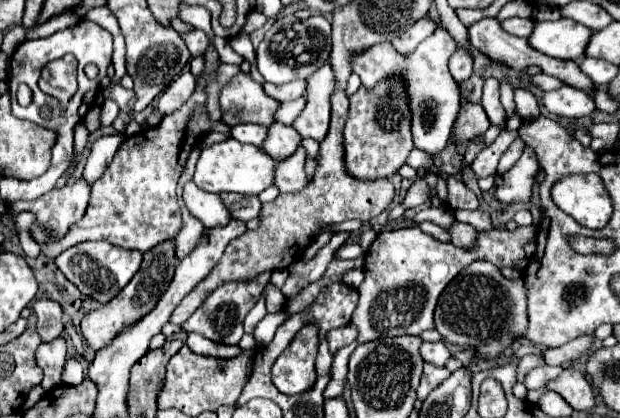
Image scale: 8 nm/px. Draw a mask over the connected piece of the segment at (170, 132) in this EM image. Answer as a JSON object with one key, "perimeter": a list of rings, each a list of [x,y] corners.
{"perimeter":[[[201,76],[201,88],[195,90],[191,94],[191,98],[177,112],[167,114],[161,120],[159,126],[155,126],[155,128],[143,128],[141,132],[137,132],[133,136],[127,136],[123,140],[123,144],[119,146],[119,150],[117,150],[113,162],[109,164],[109,168],[93,184],[93,188],[91,188],[91,200],[89,200],[85,216],[75,226],[71,226],[71,230],[67,230],[65,238],[61,238],[59,242],[53,242],[51,246],[41,244],[41,252],[45,256],[55,258],[59,252],[67,250],[69,246],[75,246],[75,244],[85,242],[85,240],[107,240],[107,242],[111,242],[115,246],[121,246],[121,248],[135,248],[139,252],[147,252],[153,246],[157,246],[159,242],[165,242],[165,240],[177,236],[177,232],[181,228],[181,210],[179,210],[179,204],[177,204],[177,192],[175,192],[175,188],[177,188],[181,172],[185,168],[185,160],[187,160],[187,154],[183,154],[183,148],[191,150],[195,146],[195,142],[201,138],[203,132],[211,132],[211,130],[227,132],[229,130],[227,124],[223,124],[223,122],[211,122],[207,118],[205,90],[203,90],[203,86],[205,86],[205,82],[203,82],[203,76]]]}

